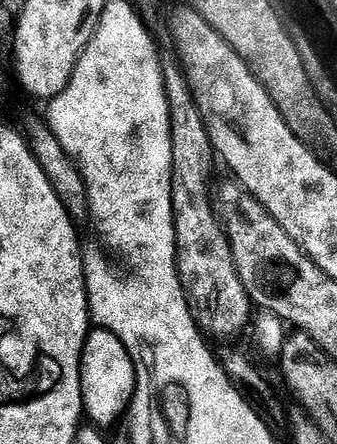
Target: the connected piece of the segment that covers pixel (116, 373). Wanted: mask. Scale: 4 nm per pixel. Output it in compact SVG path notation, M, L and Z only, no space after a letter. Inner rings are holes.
M94 328L86 336L81 350L81 387L84 416L88 419L90 417L93 420L90 422L97 427L113 425L121 416L124 418L130 412L130 405L139 389L137 377L139 377L139 370L135 360L128 350L125 349L125 345L120 339L113 333L110 333L108 329Z

